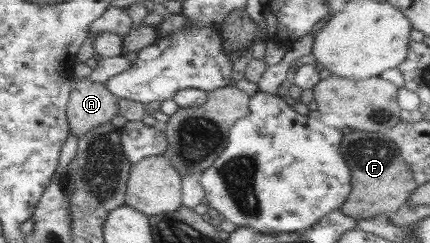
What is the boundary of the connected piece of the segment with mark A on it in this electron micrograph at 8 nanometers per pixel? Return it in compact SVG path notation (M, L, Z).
M83 78L74 81L68 104L70 131L80 138L91 128L107 124L119 115L120 98L101 81Z

